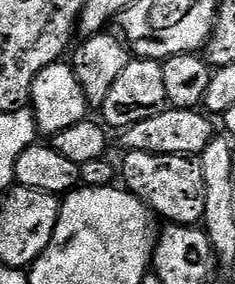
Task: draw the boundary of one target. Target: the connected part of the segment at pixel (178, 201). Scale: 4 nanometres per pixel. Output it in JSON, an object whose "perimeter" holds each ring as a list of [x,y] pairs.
{"perimeter":[[[124,152],[124,165],[118,172],[123,187],[134,193],[161,221],[170,224],[199,225],[204,219],[204,183],[199,163],[191,156]]]}

